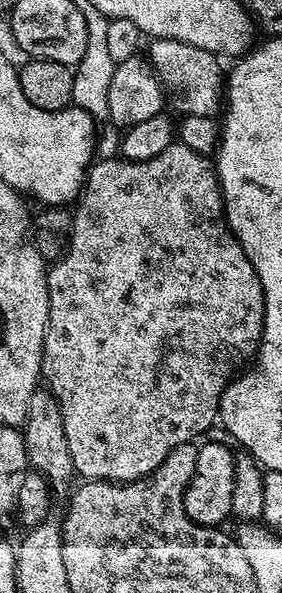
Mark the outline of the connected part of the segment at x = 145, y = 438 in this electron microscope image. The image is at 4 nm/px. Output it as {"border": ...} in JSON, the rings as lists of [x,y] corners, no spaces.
{"border":[[[173,140],[146,162],[116,161],[97,160],[90,165],[83,189],[71,210],[71,233],[67,238],[67,249],[48,267],[49,319],[45,325],[41,353],[41,378],[57,402],[63,418],[63,436],[67,438],[67,448],[71,450],[74,471],[85,480],[134,482],[159,468],[159,464],[163,464],[175,447],[192,443],[196,434],[203,433],[215,422],[223,386],[217,383],[213,375],[209,357],[216,350],[229,350],[232,346],[245,346],[248,342],[253,344],[258,341],[265,319],[265,297],[251,260],[237,239],[229,233],[228,225],[219,220],[223,210],[221,187],[217,184],[214,167],[206,155],[191,152],[191,148],[184,146],[180,140]]]}

